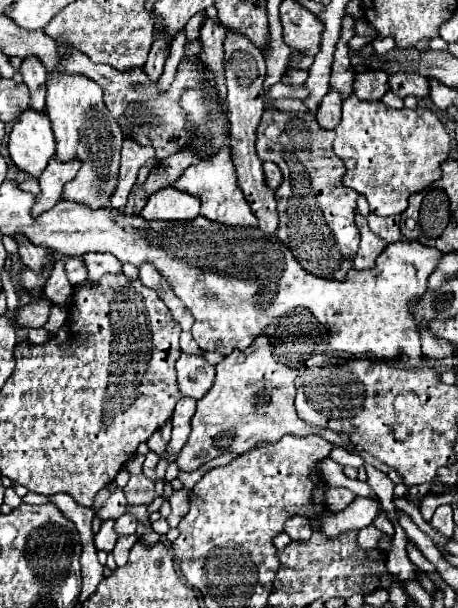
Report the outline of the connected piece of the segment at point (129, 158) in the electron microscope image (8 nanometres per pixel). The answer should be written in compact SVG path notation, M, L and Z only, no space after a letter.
M126 139L122 145L122 161L120 161L120 169L118 169L118 183L114 193L110 195L110 207L114 209L122 209L128 201L128 195L136 183L138 171L148 163L154 161L154 165L158 165L158 157L156 151L152 147L144 147L138 145L132 139Z

